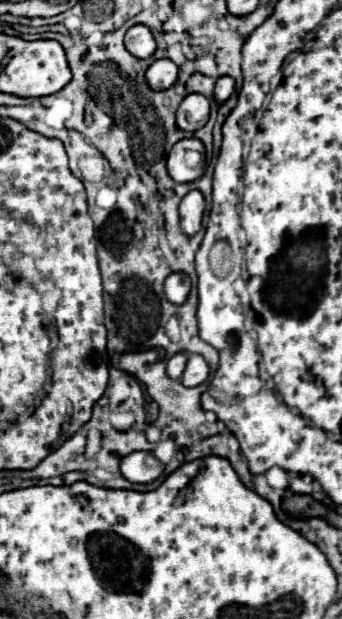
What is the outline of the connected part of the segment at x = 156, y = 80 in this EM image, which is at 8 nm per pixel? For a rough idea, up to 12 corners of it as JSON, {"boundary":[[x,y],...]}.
{"boundary":[[157,59],[145,73],[155,91],[173,87],[179,67]]}

